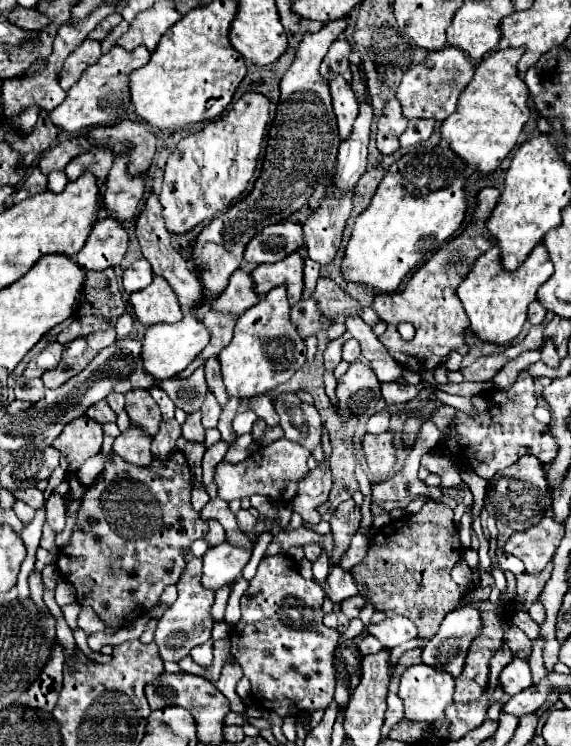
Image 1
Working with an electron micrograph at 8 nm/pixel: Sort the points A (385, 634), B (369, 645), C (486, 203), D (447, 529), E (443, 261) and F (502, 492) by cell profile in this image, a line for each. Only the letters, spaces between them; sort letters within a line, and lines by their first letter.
A
B
C E
D
F

